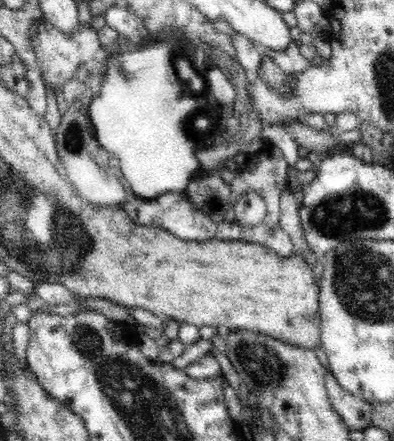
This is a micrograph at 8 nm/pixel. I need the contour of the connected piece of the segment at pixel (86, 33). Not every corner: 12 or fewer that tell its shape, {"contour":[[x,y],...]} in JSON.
{"contour":[[47,20],[30,40],[45,85],[54,91],[81,63],[110,54],[82,22],[68,36]]}

